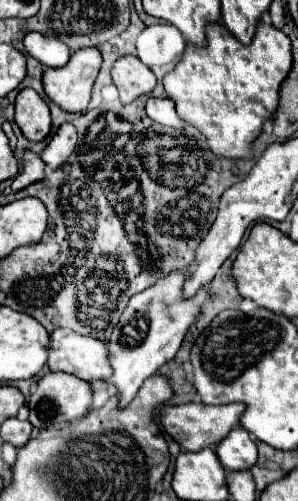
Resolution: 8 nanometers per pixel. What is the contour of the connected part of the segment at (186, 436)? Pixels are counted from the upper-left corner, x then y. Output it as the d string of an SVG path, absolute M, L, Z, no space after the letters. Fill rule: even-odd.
M188 403L188 405L166 405L162 409L162 425L164 429L180 443L186 451L200 451L210 445L220 443L236 425L240 425L240 413L244 405L228 403L228 405L204 405L204 403Z

